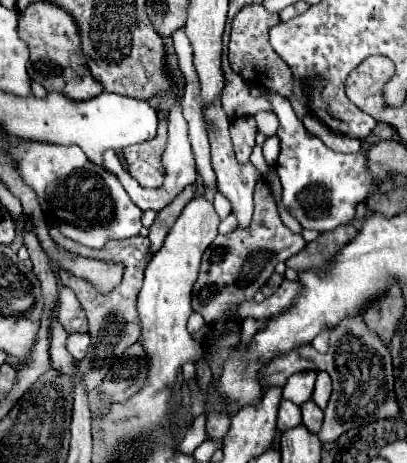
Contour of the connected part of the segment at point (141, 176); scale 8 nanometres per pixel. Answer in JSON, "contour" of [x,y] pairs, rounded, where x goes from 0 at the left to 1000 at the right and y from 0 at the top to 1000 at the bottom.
{"contour":[[[408,259],[388,263],[388,289],[354,307],[354,311],[329,311],[300,324],[300,341],[310,350],[310,363],[329,389],[349,406],[393,406],[403,393],[403,359],[398,359],[398,333],[408,320],[408,281],[413,268]]]}

